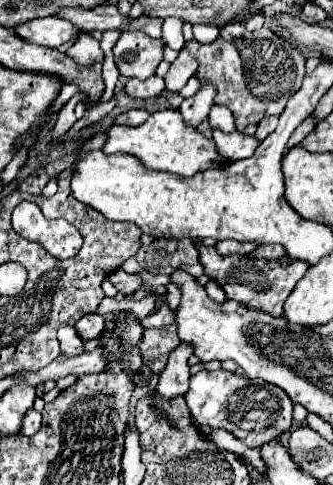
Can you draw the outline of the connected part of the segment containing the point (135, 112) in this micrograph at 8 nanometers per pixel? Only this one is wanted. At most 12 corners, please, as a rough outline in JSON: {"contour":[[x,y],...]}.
{"contour":[[143,108],[119,114],[113,122],[139,126],[149,116]]}

